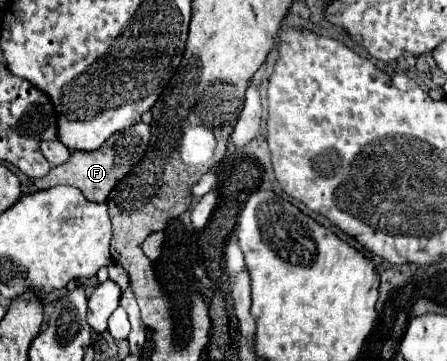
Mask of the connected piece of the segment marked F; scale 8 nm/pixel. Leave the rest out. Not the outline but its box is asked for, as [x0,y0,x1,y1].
[32,122,150,204]

